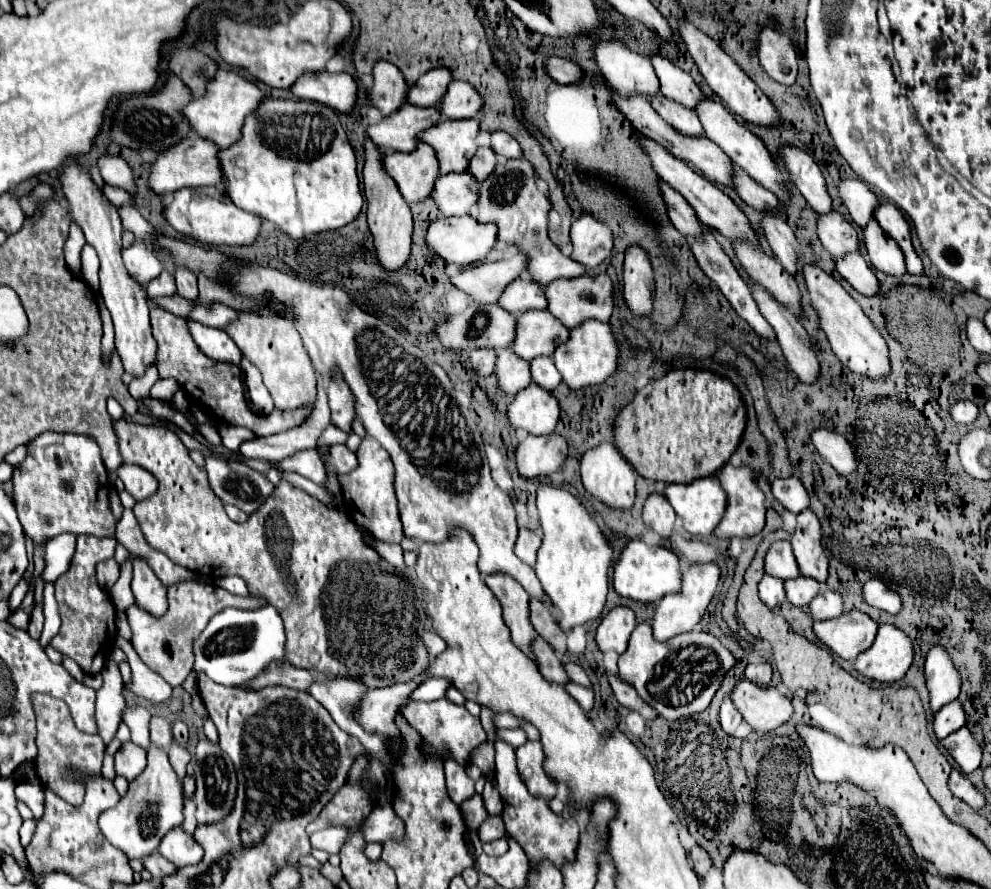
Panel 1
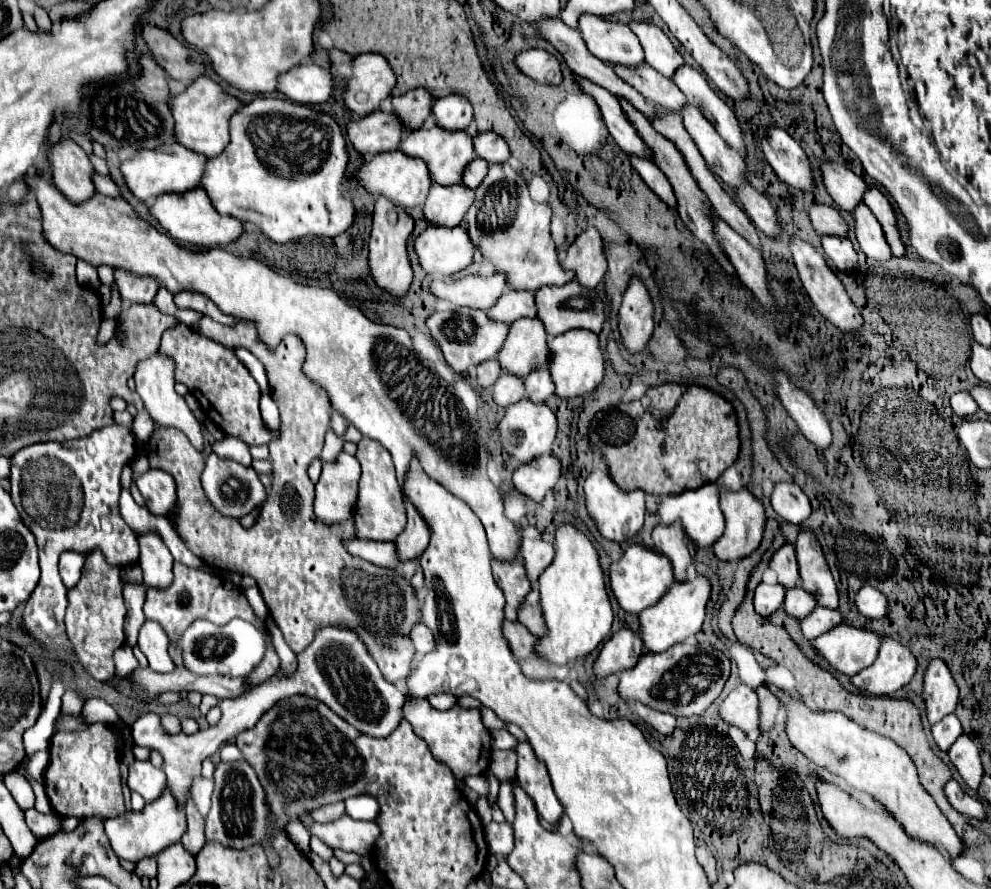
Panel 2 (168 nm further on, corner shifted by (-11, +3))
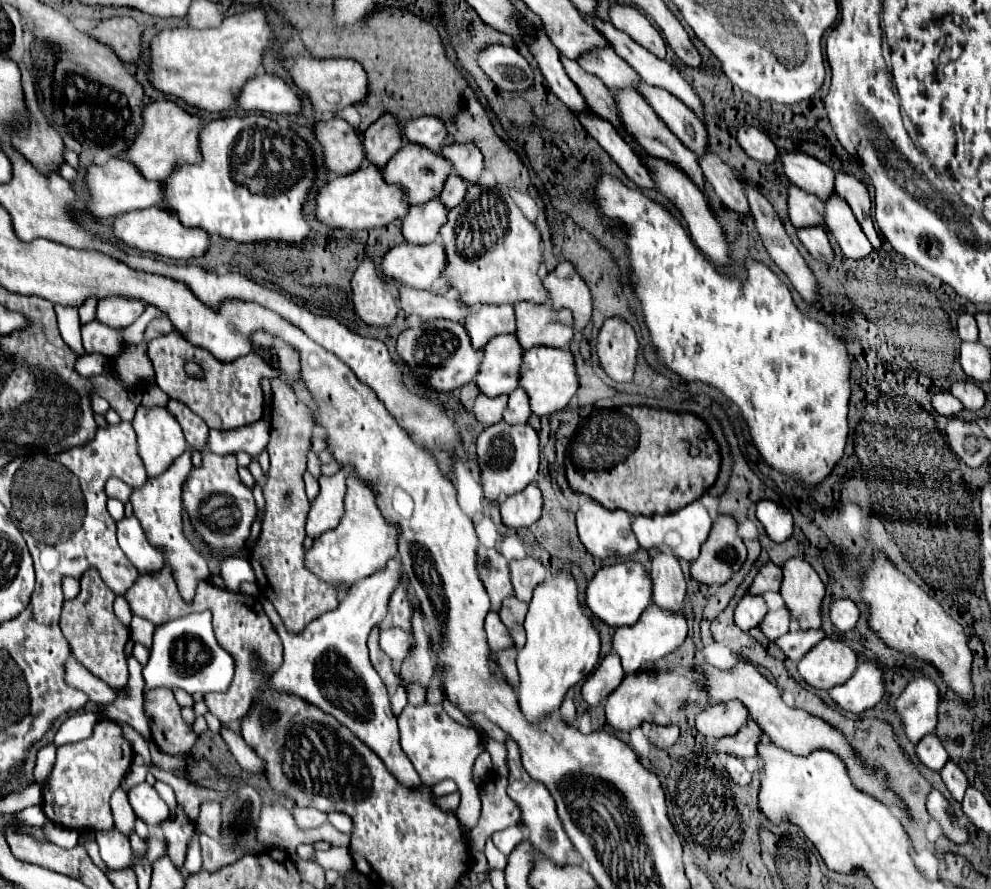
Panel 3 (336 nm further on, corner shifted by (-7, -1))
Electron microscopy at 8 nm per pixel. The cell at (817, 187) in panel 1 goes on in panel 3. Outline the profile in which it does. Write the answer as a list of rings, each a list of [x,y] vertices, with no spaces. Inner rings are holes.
[[[739,125],[737,127],[737,143],[755,161],[761,161],[761,163],[769,165],[771,161],[777,159],[775,143],[763,131],[759,131],[755,127]]]

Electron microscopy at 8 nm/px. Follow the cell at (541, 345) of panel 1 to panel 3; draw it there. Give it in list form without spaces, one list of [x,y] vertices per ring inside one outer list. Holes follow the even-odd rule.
[[[515,335],[493,337],[483,347],[483,361],[475,379],[477,389],[487,397],[511,393],[517,385],[517,373],[521,365],[523,349],[515,341]]]

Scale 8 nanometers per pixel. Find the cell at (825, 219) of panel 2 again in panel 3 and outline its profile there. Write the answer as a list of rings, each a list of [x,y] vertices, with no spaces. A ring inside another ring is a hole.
[[[789,185],[787,191],[787,205],[789,205],[789,219],[795,225],[795,229],[799,227],[807,227],[807,225],[823,225],[823,201],[819,201],[819,197],[805,193],[803,189]]]

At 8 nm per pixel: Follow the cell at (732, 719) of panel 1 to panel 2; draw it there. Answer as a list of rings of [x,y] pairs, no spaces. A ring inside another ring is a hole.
[[[729,725],[729,737],[733,739],[733,743],[737,745],[739,753],[745,759],[753,759],[755,757],[755,741],[749,739],[741,729],[735,729],[735,725]]]

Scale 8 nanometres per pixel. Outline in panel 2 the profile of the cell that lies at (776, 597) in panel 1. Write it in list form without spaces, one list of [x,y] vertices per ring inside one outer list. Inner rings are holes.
[[[759,583],[755,589],[755,611],[763,617],[769,617],[773,611],[777,611],[783,605],[783,585],[779,583]]]

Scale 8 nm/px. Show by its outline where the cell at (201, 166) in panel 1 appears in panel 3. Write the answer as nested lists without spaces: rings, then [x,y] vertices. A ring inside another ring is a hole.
[[[109,159],[105,165],[91,165],[87,169],[85,183],[87,183],[89,199],[85,199],[83,207],[95,219],[107,219],[107,217],[115,217],[127,211],[147,209],[161,201],[161,183],[147,181],[131,163],[123,159]]]

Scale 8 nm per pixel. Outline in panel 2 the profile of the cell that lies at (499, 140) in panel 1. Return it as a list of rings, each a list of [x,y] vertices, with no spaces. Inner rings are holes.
[[[477,133],[473,137],[475,145],[475,157],[481,157],[489,163],[505,163],[511,153],[507,149],[507,141],[499,137],[497,133]]]

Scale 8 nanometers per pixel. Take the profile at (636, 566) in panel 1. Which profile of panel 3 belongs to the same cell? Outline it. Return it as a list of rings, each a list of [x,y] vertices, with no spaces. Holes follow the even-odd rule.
[[[627,561],[603,567],[593,575],[585,589],[585,605],[599,621],[607,623],[609,627],[625,627],[633,625],[643,613],[643,609],[647,609],[647,605],[651,603],[651,591],[651,579],[645,573],[643,565]]]

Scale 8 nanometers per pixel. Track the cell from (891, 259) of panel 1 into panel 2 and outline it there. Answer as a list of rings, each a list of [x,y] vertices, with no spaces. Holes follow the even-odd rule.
[[[861,203],[857,205],[853,215],[855,215],[855,235],[863,253],[869,259],[875,259],[881,263],[893,259],[891,247],[887,245],[887,239],[883,237],[883,229],[879,221],[875,221],[875,215],[871,213],[871,209],[867,209],[867,205]]]

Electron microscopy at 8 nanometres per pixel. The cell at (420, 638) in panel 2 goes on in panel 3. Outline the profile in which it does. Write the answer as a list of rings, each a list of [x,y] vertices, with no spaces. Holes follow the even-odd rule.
[[[389,627],[379,631],[381,649],[393,659],[393,663],[401,663],[409,653],[409,637],[399,627]]]

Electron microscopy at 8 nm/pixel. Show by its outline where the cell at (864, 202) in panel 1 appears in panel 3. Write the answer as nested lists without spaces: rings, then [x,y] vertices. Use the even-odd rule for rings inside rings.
[[[779,149],[777,161],[781,161],[783,173],[793,185],[817,195],[821,201],[827,201],[827,197],[833,193],[835,173],[815,157],[803,151]]]

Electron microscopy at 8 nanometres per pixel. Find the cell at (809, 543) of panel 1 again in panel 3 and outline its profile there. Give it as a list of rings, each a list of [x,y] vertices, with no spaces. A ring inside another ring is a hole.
[[[793,557],[783,565],[781,597],[795,627],[805,631],[821,627],[819,607],[825,597],[825,587],[805,559]]]

